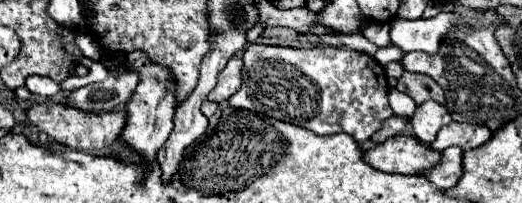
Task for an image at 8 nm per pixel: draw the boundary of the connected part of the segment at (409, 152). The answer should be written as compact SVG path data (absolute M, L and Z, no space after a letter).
M395 135L385 143L367 149L363 159L367 165L385 173L415 175L421 169L433 167L441 159L441 153L411 135Z

